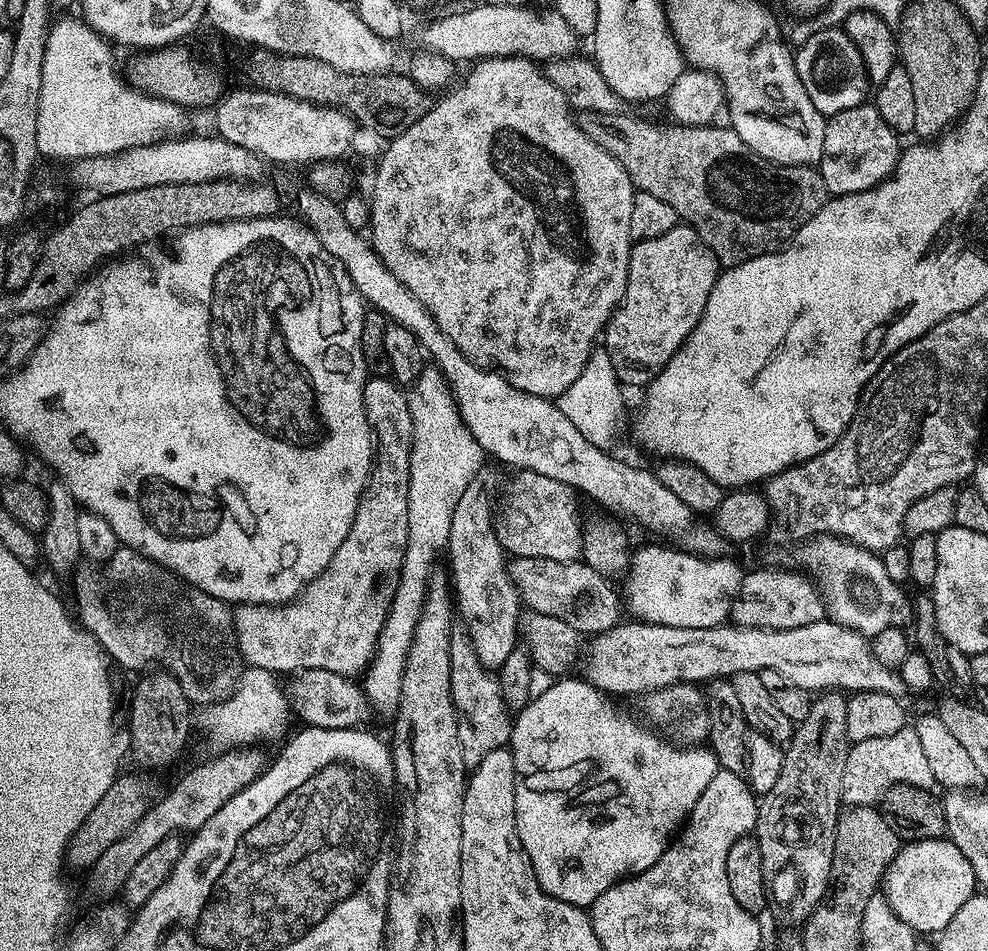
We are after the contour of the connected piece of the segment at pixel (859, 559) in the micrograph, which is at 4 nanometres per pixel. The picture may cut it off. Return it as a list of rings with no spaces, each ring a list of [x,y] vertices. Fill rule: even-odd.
[[[822,535],[797,543],[791,552],[791,567],[811,577],[816,587],[820,589],[820,595],[824,597],[827,615],[836,623],[859,632],[865,638],[875,638],[887,628],[904,628],[907,625],[908,615],[912,612],[911,606],[908,605],[908,596],[904,593],[905,589],[894,583],[890,574],[886,574],[886,566],[877,553],[867,552],[865,548],[859,548],[851,540]]]

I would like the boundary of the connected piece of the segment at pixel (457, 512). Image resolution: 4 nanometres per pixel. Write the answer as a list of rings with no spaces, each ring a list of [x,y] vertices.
[[[484,478],[472,480],[458,501],[450,522],[447,560],[452,567],[450,580],[454,585],[454,604],[459,615],[460,612],[464,615],[463,627],[466,635],[472,639],[474,654],[478,654],[478,662],[482,662],[482,666],[498,670],[518,647],[516,627],[522,605],[518,590],[508,573],[509,561],[504,547],[496,537],[494,504],[492,508],[492,496],[488,493]]]

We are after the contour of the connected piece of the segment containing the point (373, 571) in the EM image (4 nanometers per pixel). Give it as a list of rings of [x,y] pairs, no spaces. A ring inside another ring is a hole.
[[[372,376],[365,382],[364,409],[368,415],[368,425],[373,433],[378,434],[378,443],[374,448],[372,474],[368,478],[367,488],[360,495],[350,534],[346,534],[346,542],[338,546],[338,554],[330,558],[328,569],[306,585],[295,600],[279,606],[245,604],[235,609],[236,646],[240,649],[245,665],[273,674],[295,674],[303,668],[321,668],[334,670],[334,674],[356,678],[368,663],[373,663],[376,643],[388,618],[390,605],[389,593],[376,592],[376,587],[380,580],[391,581],[400,575],[402,558],[406,554],[412,419],[405,389],[395,380],[383,376]]]

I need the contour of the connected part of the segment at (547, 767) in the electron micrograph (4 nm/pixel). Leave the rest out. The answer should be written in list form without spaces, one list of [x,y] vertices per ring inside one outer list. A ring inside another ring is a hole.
[[[567,676],[553,681],[552,686],[540,691],[523,710],[515,715],[512,725],[510,747],[516,771],[516,833],[534,866],[534,874],[546,894],[562,902],[572,904],[575,908],[587,909],[602,893],[610,890],[625,877],[645,872],[668,848],[670,841],[679,833],[682,825],[691,816],[702,790],[710,786],[710,778],[718,770],[716,753],[708,746],[677,746],[663,735],[657,734],[651,727],[639,724],[638,721],[622,712],[605,693],[597,691],[585,679]]]

